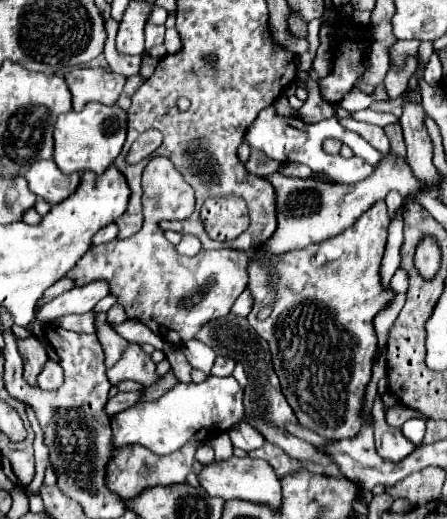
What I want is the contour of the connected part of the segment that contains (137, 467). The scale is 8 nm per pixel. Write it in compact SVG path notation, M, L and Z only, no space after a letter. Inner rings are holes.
M190 441L186 443L182 449L170 453L170 455L156 455L152 451L146 451L146 447L134 443L134 445L122 445L114 451L110 463L108 463L108 475L106 475L106 483L110 487L110 491L118 493L122 499L130 501L134 497L138 497L142 491L152 489L152 487L168 487L168 485L176 485L176 483L186 483L188 473L192 471L200 471L204 465L196 461L194 453L196 453L198 441Z

